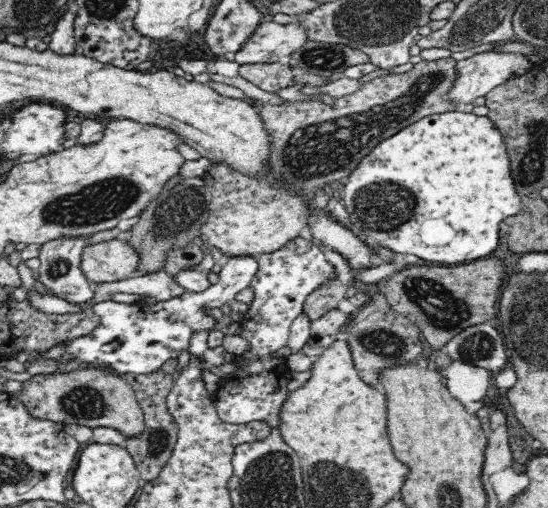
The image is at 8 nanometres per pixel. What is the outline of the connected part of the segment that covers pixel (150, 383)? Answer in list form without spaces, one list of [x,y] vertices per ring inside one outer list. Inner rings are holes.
[[[162,369],[148,375],[126,374],[120,377],[130,384],[135,391],[136,399],[143,409],[145,423],[144,431],[140,435],[127,438],[123,446],[133,456],[140,477],[149,482],[156,479],[162,467],[168,463],[177,442],[178,424],[169,412],[165,400],[170,388],[175,383],[175,379],[170,373],[165,373]]]

